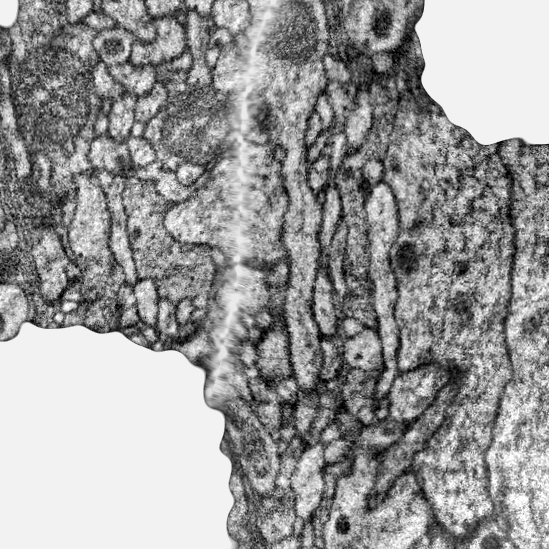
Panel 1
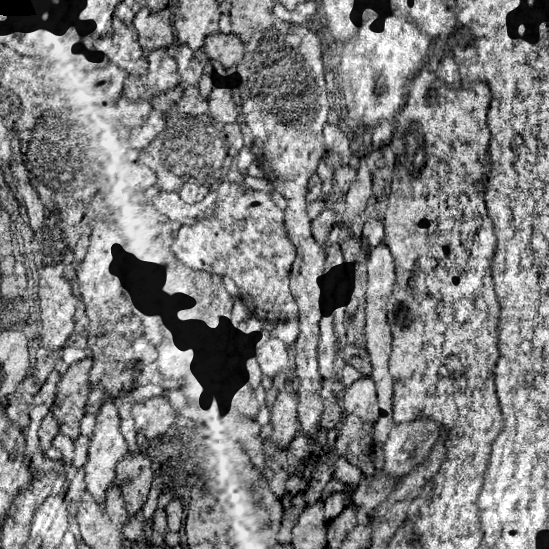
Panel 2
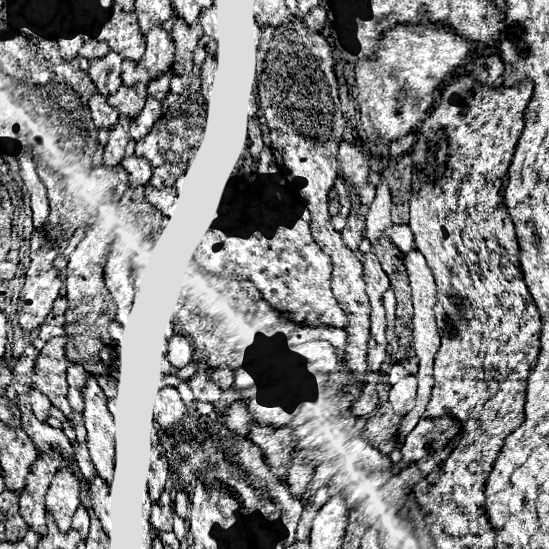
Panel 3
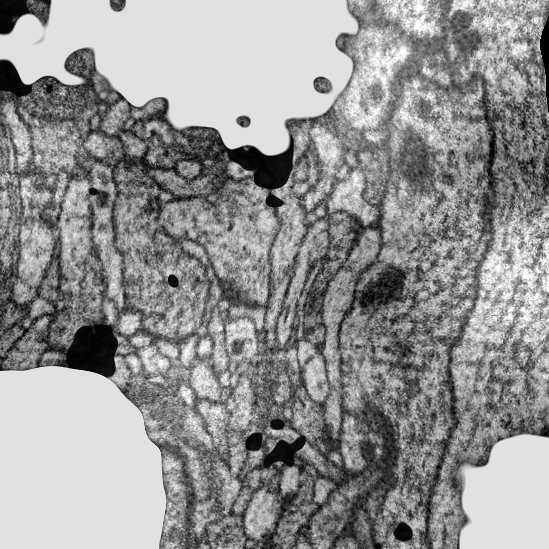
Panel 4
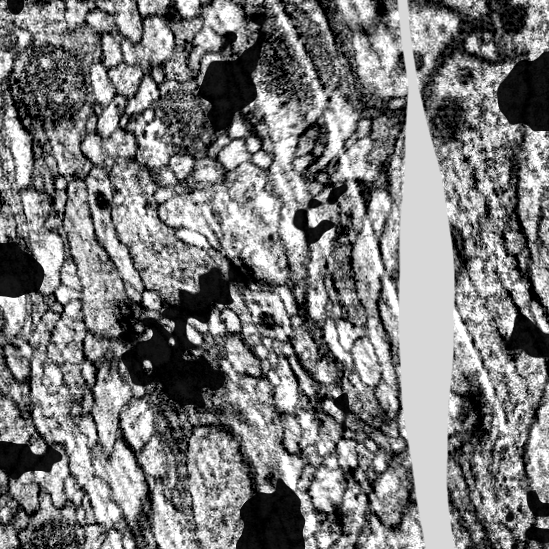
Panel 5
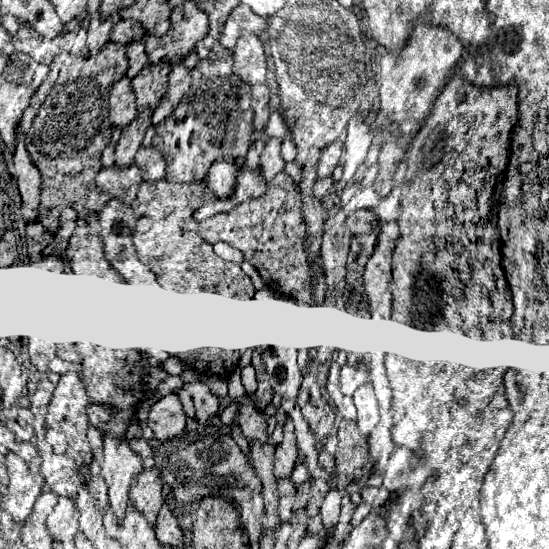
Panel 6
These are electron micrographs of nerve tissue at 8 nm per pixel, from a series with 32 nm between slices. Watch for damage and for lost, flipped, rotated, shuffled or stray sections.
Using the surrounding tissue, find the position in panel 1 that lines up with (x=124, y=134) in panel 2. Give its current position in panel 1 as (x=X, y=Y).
(x=130, y=105)

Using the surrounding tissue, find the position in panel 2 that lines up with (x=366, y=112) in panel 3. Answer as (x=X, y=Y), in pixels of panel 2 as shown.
(x=350, y=100)

